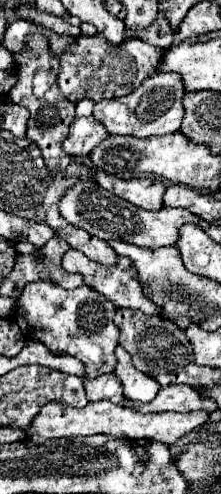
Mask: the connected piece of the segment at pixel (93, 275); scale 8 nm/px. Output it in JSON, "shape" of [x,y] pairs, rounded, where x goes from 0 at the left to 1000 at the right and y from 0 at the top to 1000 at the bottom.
{"shape":[[[312,504],[312,508],[294,512],[294,520],[285,520],[285,545],[294,545],[303,553],[357,553],[357,557],[376,557],[376,569],[385,569],[412,585],[466,593],[466,597],[475,597],[511,617],[529,617],[529,621],[638,626],[638,630],[665,634],[665,638],[692,638],[692,634],[710,638],[710,634],[719,634],[719,621],[701,621],[701,617],[647,597],[638,573],[620,569],[611,536],[593,536],[593,528],[584,528],[575,520],[538,520],[538,532],[529,532],[529,536],[484,540],[484,536],[457,536],[457,532],[430,532],[430,528],[394,524],[376,512],[357,512],[357,508],[339,508],[339,504]]]}

